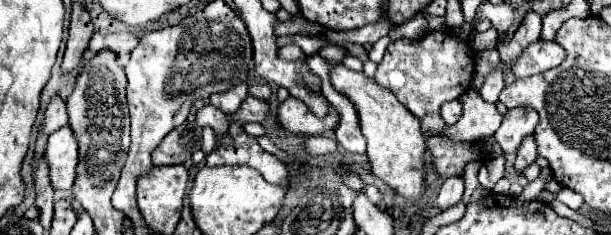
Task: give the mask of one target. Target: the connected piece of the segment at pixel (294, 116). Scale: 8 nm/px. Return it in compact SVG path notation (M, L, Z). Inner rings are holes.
M288 97L280 109L278 109L278 119L280 125L292 133L306 133L306 135L324 135L328 131L334 131L340 115L338 111L330 105L326 117L316 117L304 101L298 101L296 97Z

